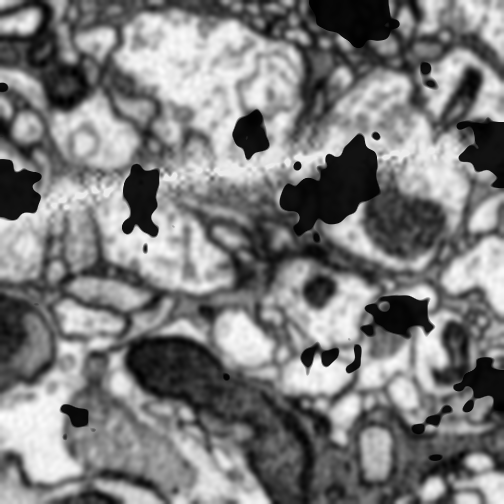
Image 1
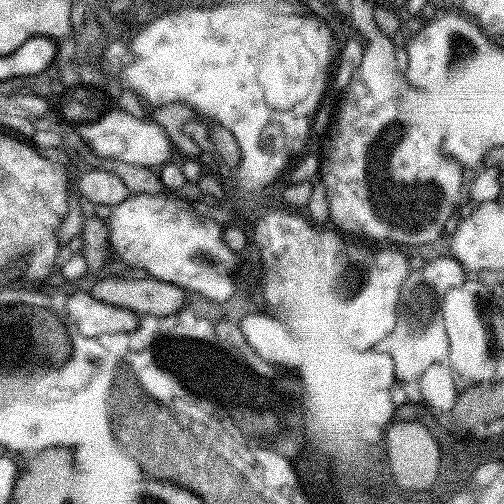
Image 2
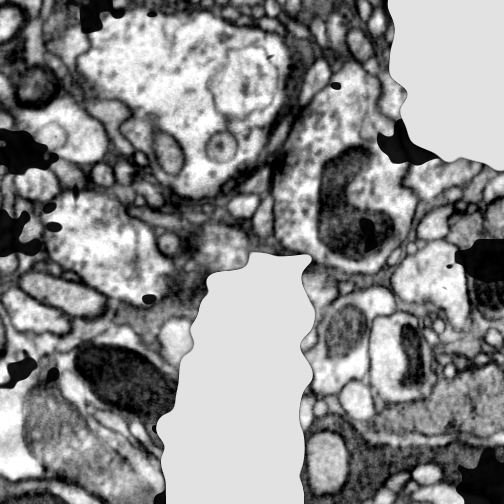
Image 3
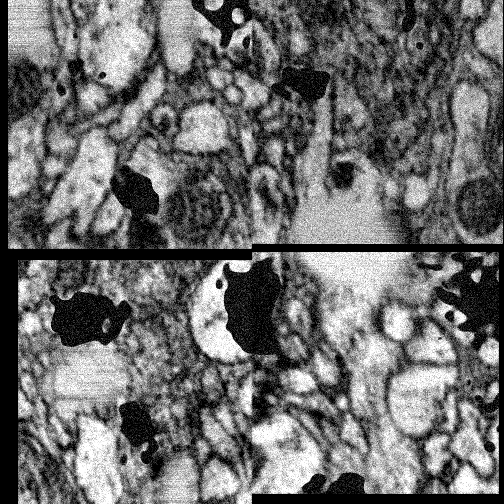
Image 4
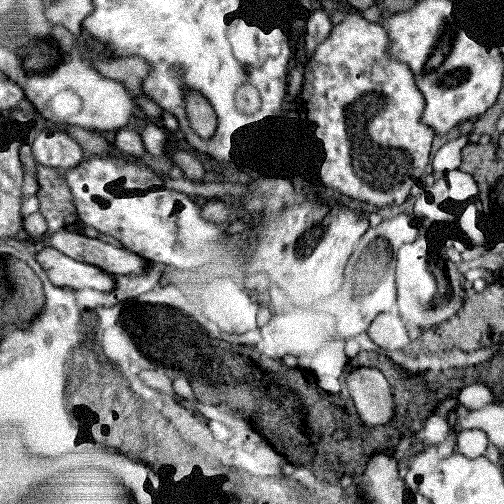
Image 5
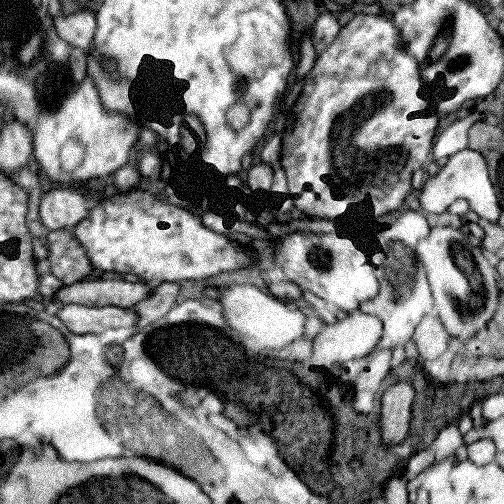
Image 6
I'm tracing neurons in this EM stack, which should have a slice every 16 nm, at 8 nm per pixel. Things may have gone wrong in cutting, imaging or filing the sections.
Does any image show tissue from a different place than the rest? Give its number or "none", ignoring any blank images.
4

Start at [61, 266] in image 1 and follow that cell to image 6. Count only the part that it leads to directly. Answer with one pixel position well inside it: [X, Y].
[49, 284]

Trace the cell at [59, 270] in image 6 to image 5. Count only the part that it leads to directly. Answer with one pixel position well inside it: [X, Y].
[57, 208]

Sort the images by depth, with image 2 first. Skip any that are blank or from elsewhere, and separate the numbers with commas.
2, 3, 5, 1, 6

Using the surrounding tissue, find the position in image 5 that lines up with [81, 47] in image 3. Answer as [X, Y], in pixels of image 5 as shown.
[85, 10]

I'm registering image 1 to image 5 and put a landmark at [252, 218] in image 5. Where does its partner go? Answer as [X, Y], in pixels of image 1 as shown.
[257, 251]

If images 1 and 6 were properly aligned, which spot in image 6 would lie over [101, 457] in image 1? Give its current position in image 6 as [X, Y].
[137, 440]

